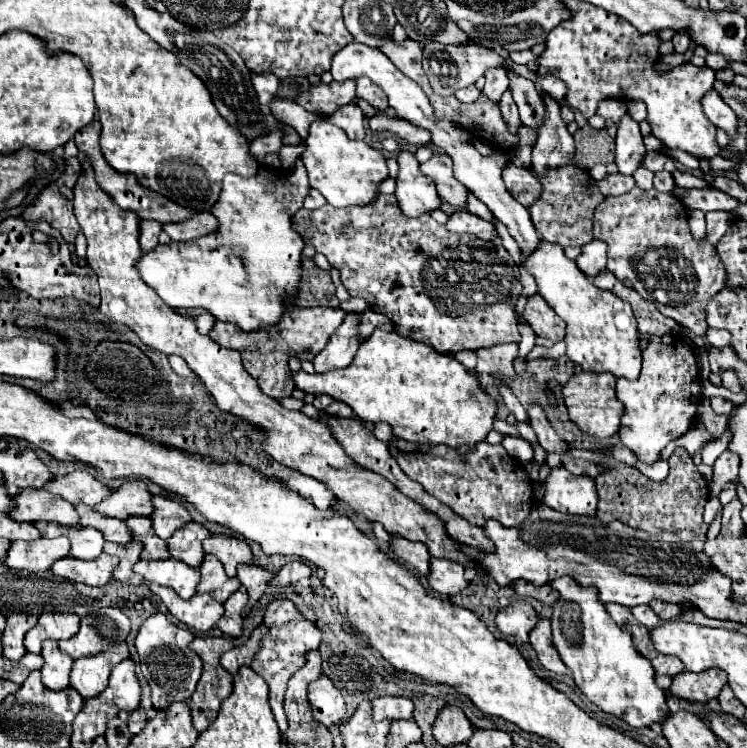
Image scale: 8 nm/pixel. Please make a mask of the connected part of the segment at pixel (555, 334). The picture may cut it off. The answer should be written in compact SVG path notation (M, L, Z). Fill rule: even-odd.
M539 293L527 297L523 317L529 321L535 335L539 335L543 339L549 339L553 343L563 341L563 337L565 337L563 319L543 301L543 297L539 297Z

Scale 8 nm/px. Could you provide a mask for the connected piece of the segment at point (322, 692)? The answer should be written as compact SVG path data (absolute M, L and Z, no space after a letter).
M321 675L317 681L309 685L309 703L313 709L313 717L319 719L325 727L339 723L345 715L345 701L333 681Z

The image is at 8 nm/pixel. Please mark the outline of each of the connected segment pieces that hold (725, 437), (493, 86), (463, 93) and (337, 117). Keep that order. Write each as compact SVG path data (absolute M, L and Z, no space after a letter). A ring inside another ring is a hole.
M726 430L725 433L717 440L710 443L702 451L702 462L709 465L713 468L715 460L723 451L728 447L729 442L731 441L731 433L729 430Z
M493 67L493 69L487 69L485 79L487 79L487 83L485 83L483 93L485 93L491 101L499 103L501 95L509 89L509 85L507 85L507 69L503 69L503 67Z
M469 85L469 87L463 87L463 89L459 89L459 91L455 91L455 97L459 99L459 101L463 101L463 103L473 103L477 97L479 97L479 89L475 87L475 85Z
M349 103L343 105L341 109L337 109L331 117L333 125L341 127L349 139L365 139L365 125L363 125L363 113L359 109L357 103Z

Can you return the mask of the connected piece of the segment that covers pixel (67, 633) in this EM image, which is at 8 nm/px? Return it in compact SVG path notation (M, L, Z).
M43 613L39 623L25 635L25 649L41 653L45 639L71 639L79 631L79 617L73 613Z

